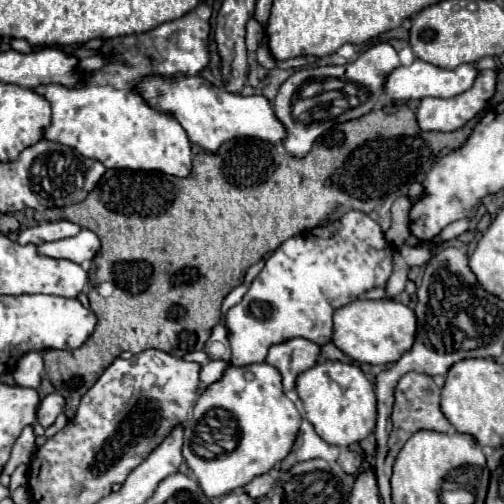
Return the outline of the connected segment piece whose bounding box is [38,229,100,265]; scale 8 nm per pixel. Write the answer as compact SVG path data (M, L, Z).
M82 229L76 237L50 241L50 243L44 243L38 247L38 251L46 257L68 259L78 265L92 261L92 257L98 253L98 249L100 249L100 239L90 229Z

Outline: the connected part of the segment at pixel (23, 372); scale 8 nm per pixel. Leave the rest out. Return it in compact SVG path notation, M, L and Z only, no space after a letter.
M32 351L18 361L18 367L14 369L14 379L20 387L32 387L32 389L40 387L42 369L44 369L42 353L44 351Z

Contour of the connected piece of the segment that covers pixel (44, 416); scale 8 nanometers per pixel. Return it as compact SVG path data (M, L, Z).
M50 393L46 399L42 399L40 407L38 407L38 421L42 427L50 427L54 423L54 419L58 417L58 413L62 413L66 401L62 395L58 393Z

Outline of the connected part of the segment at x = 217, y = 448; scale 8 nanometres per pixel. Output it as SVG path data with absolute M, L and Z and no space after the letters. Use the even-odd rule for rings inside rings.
M254 363L246 367L230 365L220 381L208 387L208 391L198 397L192 407L192 415L186 421L184 431L184 459L192 473L196 475L206 497L222 497L230 491L244 487L258 475L268 473L276 463L280 463L292 449L298 429L300 429L300 413L296 405L284 395L280 373L268 363Z

